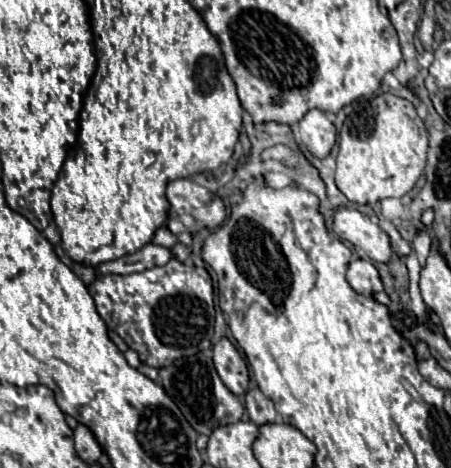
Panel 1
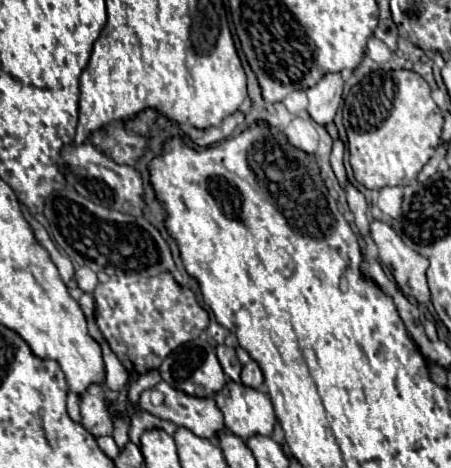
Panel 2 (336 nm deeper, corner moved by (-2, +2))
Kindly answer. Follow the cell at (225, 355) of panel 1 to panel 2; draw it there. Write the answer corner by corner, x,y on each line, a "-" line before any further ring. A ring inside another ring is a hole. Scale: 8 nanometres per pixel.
218,345
216,347
216,353
218,353
218,361
224,369
224,373
232,379
232,381
240,381
240,361
236,357
236,351
232,347
226,347
226,345

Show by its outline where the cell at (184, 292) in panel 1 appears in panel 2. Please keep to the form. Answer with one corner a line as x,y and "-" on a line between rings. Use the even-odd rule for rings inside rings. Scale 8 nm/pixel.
170,271
156,277
114,275
110,281
98,283
92,295
96,301
96,323
128,373
142,375
158,369
178,345
196,339
210,323
210,317
200,307
196,293
178,285

